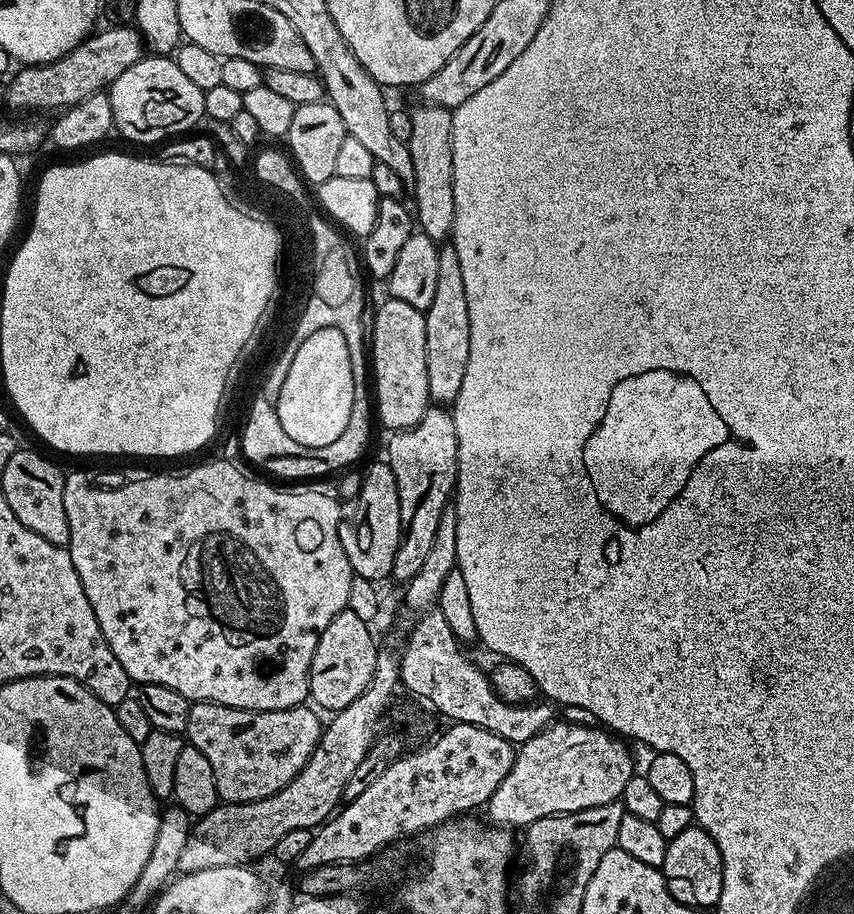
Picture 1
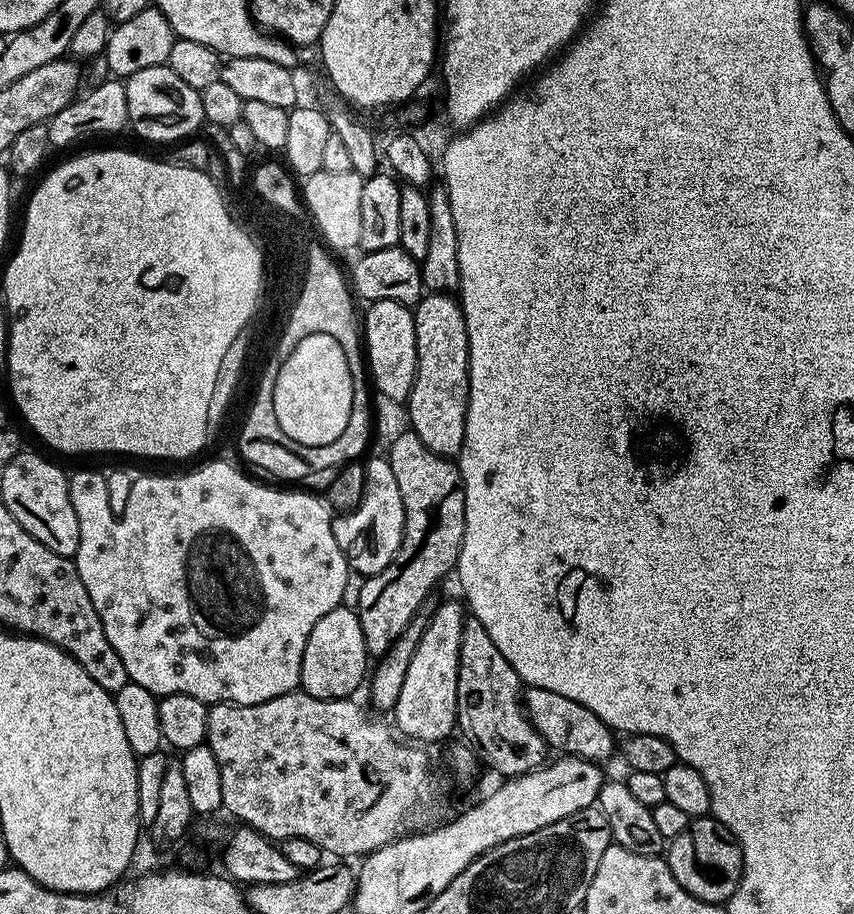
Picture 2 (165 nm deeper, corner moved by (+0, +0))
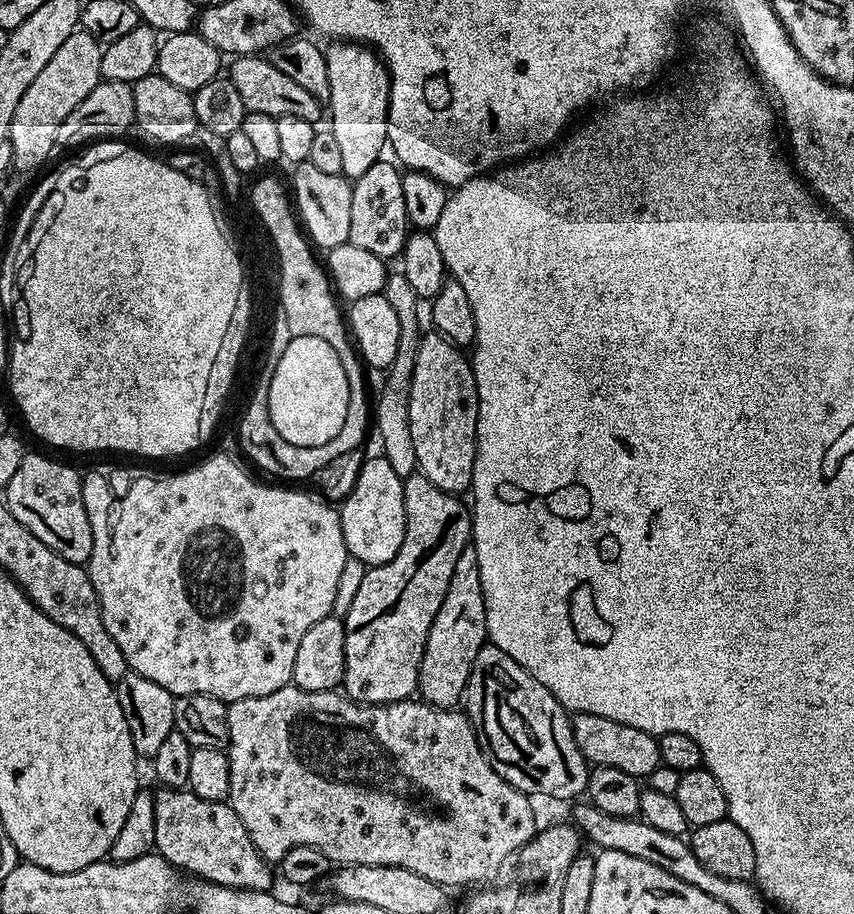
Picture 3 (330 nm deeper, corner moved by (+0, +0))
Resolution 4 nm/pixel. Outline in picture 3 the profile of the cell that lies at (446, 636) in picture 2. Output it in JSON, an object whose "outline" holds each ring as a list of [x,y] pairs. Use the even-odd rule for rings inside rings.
{"outline":[[[469,544],[464,547],[454,566],[453,577],[447,586],[445,598],[434,616],[427,635],[419,666],[419,697],[433,708],[457,707],[468,687],[474,658],[487,643],[485,596],[482,594],[481,574],[478,569],[477,551]]]}

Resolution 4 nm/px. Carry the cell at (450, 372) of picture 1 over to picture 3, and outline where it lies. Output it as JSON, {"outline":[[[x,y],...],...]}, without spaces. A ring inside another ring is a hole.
{"outline":[[[435,330],[420,337],[409,388],[409,426],[417,469],[438,490],[464,494],[471,489],[478,430],[478,390],[471,359]]]}

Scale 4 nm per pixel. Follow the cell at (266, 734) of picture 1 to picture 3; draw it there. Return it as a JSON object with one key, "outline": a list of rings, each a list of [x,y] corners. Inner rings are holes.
{"outline":[[[289,686],[282,690],[274,690],[274,694],[231,701],[231,703],[228,704],[228,725],[230,726],[230,738],[228,739],[226,751],[228,753],[228,761],[230,762],[230,790],[228,791],[227,803],[232,805],[234,814],[238,814],[238,818],[242,818],[242,826],[246,826],[246,834],[250,834],[250,842],[254,842],[254,846],[260,851],[262,858],[266,861],[279,862],[287,852],[294,850],[294,846],[314,846],[315,848],[320,848],[322,854],[326,854],[326,858],[335,862],[337,865],[403,866],[406,870],[414,870],[414,874],[422,874],[422,878],[430,878],[430,882],[434,882],[435,884],[443,886],[445,889],[451,890],[451,888],[460,888],[463,884],[480,884],[476,886],[484,886],[492,882],[487,882],[487,880],[494,879],[495,876],[499,874],[500,867],[502,867],[508,859],[511,861],[513,857],[519,853],[521,848],[525,848],[538,831],[536,816],[532,813],[533,801],[525,796],[524,793],[519,792],[514,786],[510,786],[493,770],[490,762],[484,756],[484,752],[480,749],[480,742],[476,738],[476,730],[472,727],[471,720],[468,719],[463,711],[453,710],[451,708],[433,708],[420,698],[399,700],[393,704],[359,704],[357,700],[349,700],[347,696],[336,690],[329,692],[304,692],[300,688]]]}

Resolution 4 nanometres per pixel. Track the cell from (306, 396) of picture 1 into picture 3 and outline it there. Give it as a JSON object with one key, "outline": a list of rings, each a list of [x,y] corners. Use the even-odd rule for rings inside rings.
{"outline":[[[296,340],[288,352],[284,352],[284,360],[280,360],[280,372],[276,372],[276,380],[272,380],[272,413],[268,421],[286,438],[286,442],[294,446],[322,446],[330,442],[342,430],[346,422],[348,409],[348,384],[344,384],[344,372],[340,372],[340,364],[336,364],[336,356],[332,356],[332,348],[328,344],[320,344],[320,340]]]}

